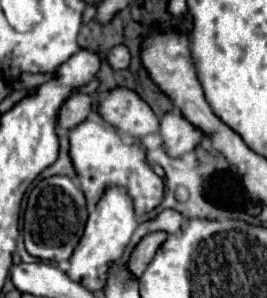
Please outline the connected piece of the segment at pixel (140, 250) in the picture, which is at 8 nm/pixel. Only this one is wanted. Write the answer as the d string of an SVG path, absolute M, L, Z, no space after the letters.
M153 232L153 234L147 234L145 238L141 238L141 242L135 246L135 250L129 258L129 264L127 264L127 268L131 270L131 274L135 278L141 278L141 274L145 272L147 264L153 260L155 252L165 242L165 238L167 238L167 232Z

